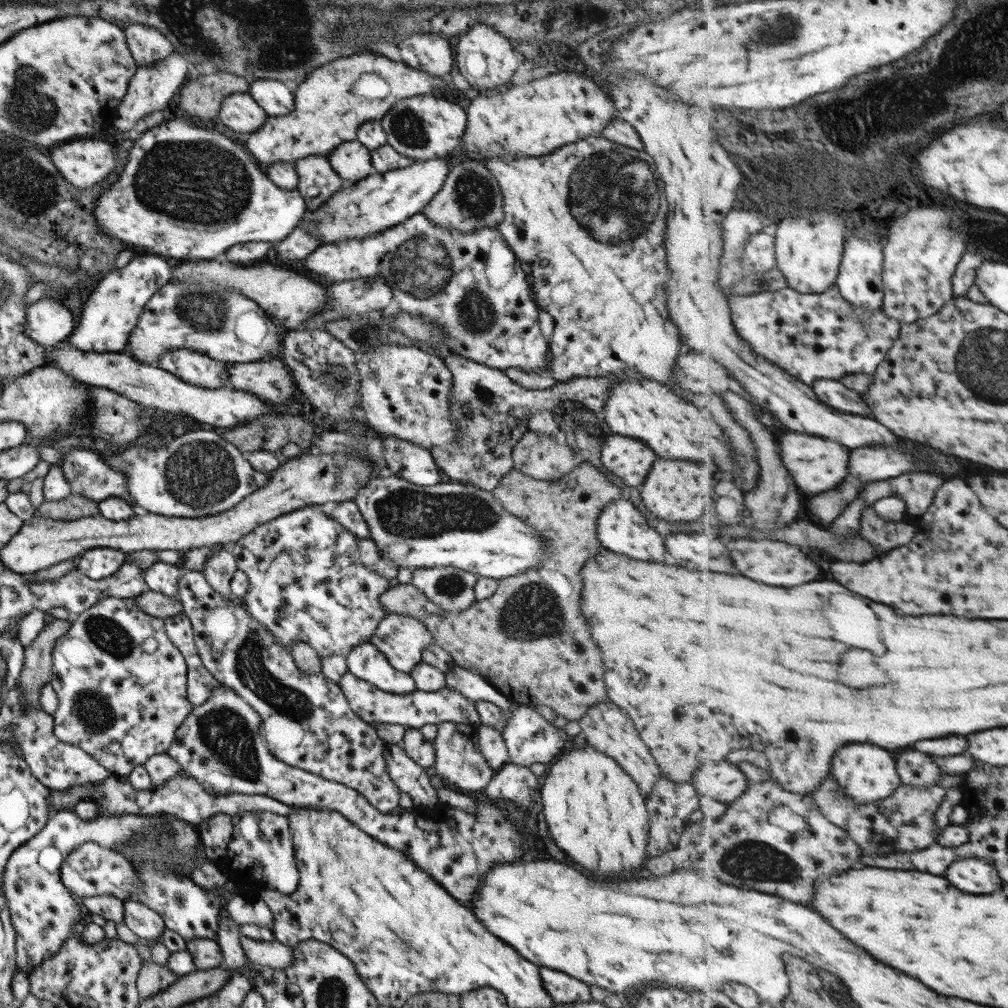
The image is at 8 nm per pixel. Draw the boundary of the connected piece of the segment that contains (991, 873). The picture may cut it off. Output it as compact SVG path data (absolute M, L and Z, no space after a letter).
M977 858L953 862L945 876L947 880L951 880L951 884L969 894L991 894L995 890L1000 891L1004 882L998 868Z

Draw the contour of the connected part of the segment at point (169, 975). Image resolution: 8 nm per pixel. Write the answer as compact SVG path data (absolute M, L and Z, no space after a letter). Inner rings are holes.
M141 962L136 979L136 990L139 999L147 999L163 989L175 984L178 976L169 971L165 965L159 965L155 962Z

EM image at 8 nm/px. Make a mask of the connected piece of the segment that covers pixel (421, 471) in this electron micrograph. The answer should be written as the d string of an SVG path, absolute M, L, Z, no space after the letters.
M379 436L379 439L388 474L416 486L435 486L435 484L441 486L440 470L435 466L430 451L400 438Z

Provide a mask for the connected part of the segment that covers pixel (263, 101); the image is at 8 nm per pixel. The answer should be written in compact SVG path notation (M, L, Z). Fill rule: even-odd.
M249 80L249 96L268 116L289 114L294 107L294 94L278 80Z

